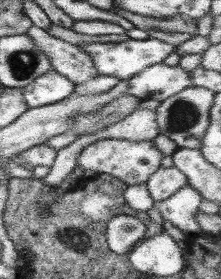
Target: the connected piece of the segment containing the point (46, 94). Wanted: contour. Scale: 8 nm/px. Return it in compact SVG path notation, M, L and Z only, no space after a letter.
M51 67L46 73L24 86L24 101L28 108L58 103L74 93L75 87L76 85L67 77L60 75Z

